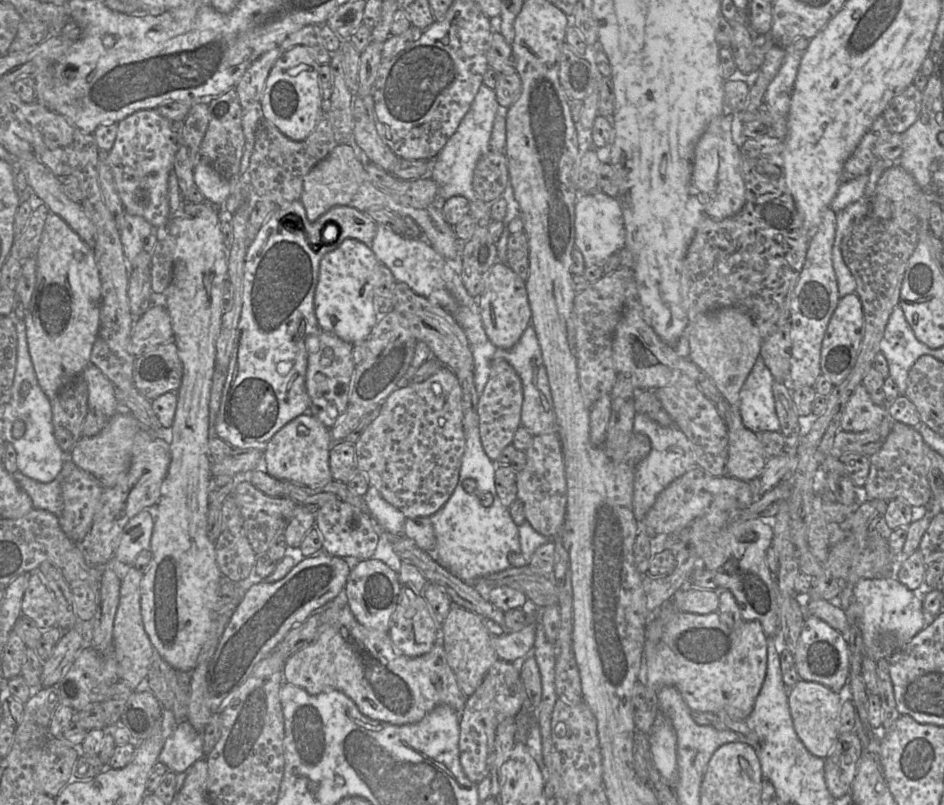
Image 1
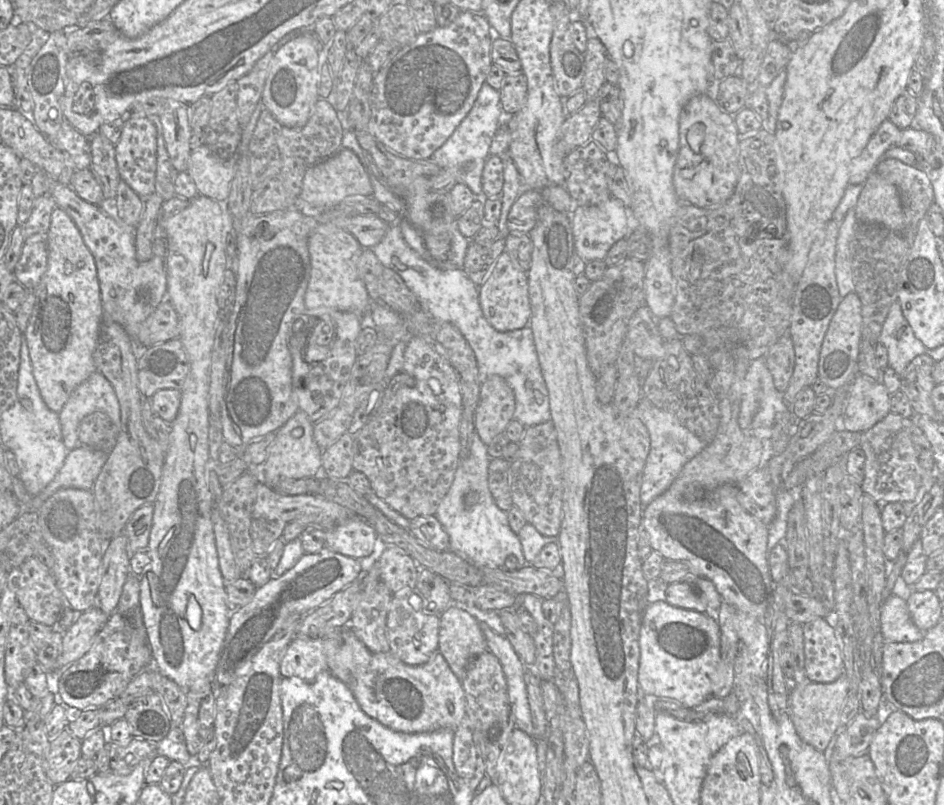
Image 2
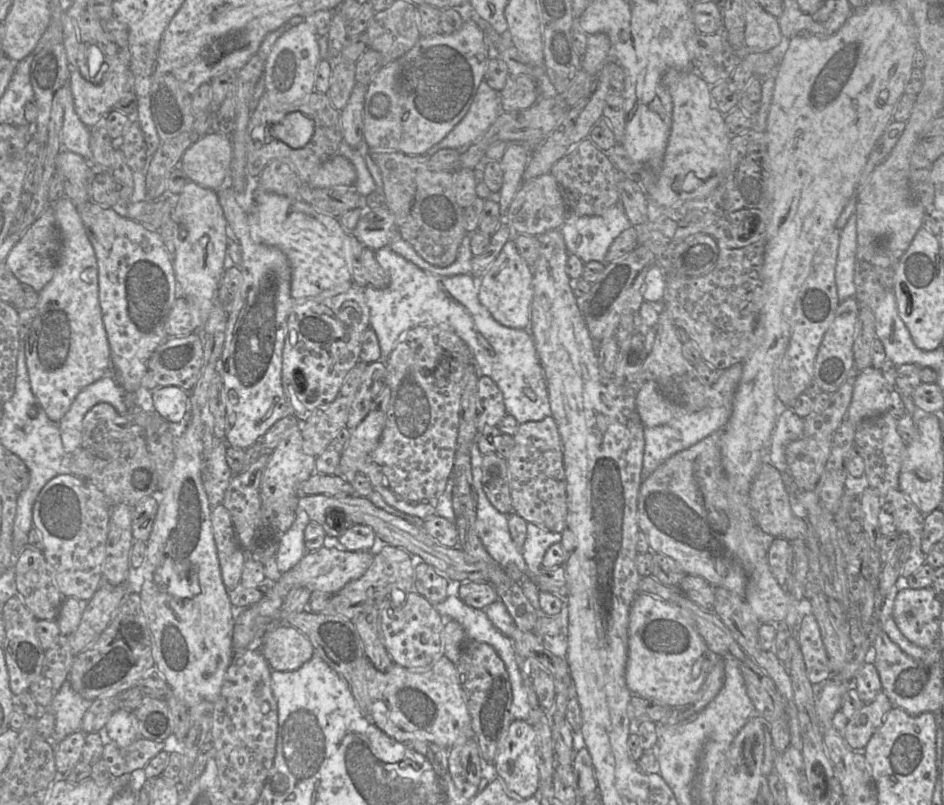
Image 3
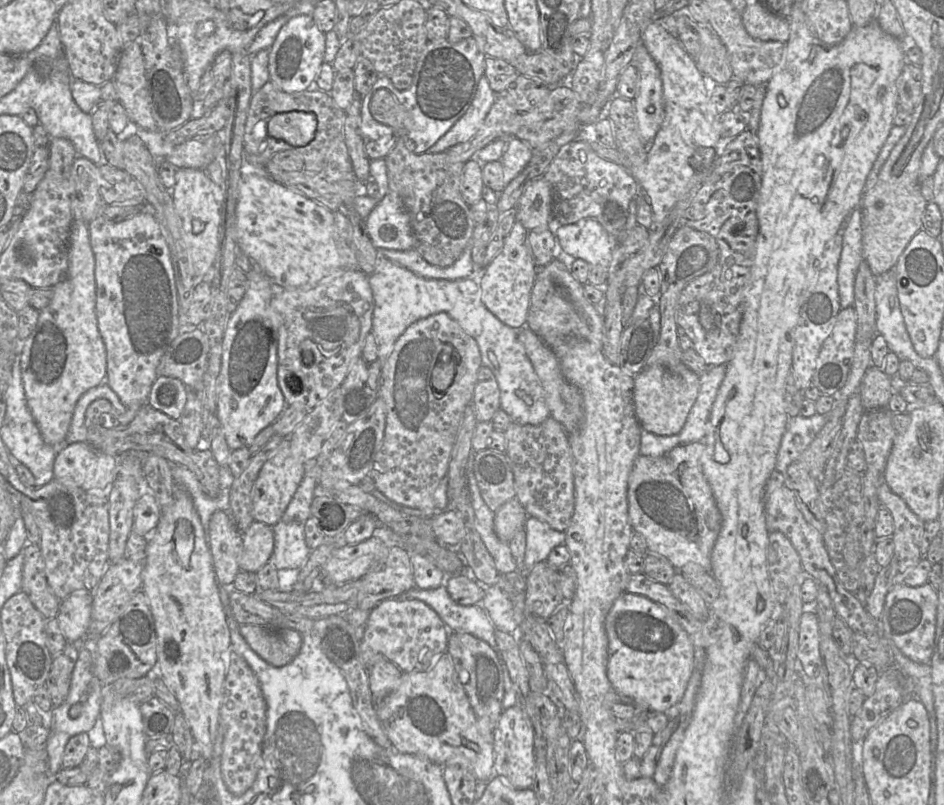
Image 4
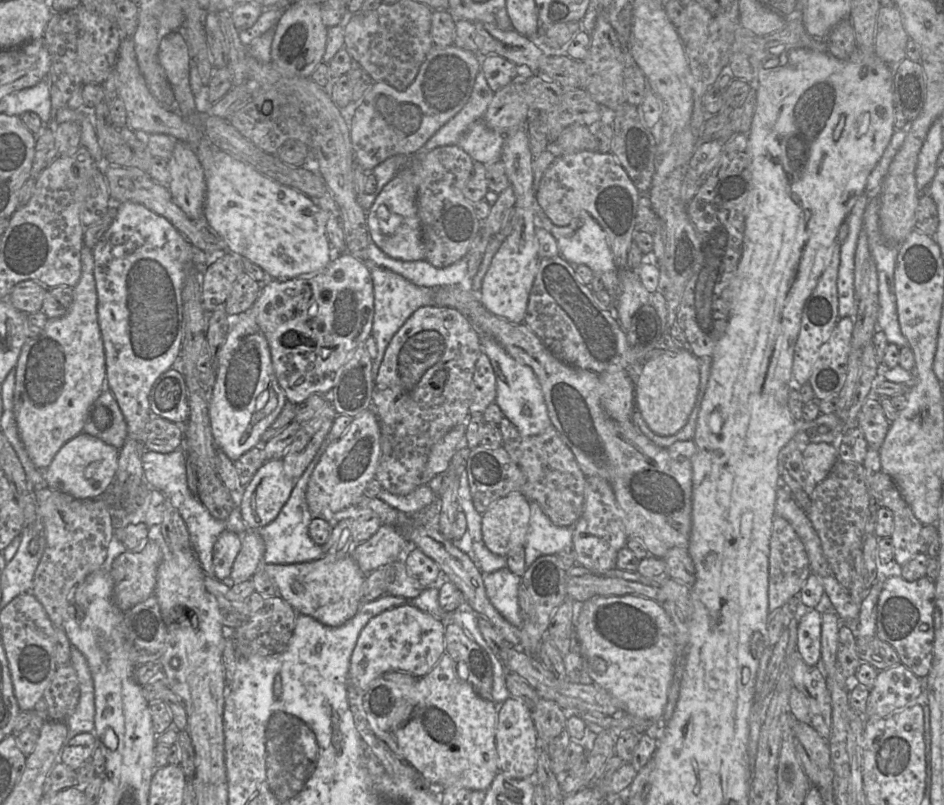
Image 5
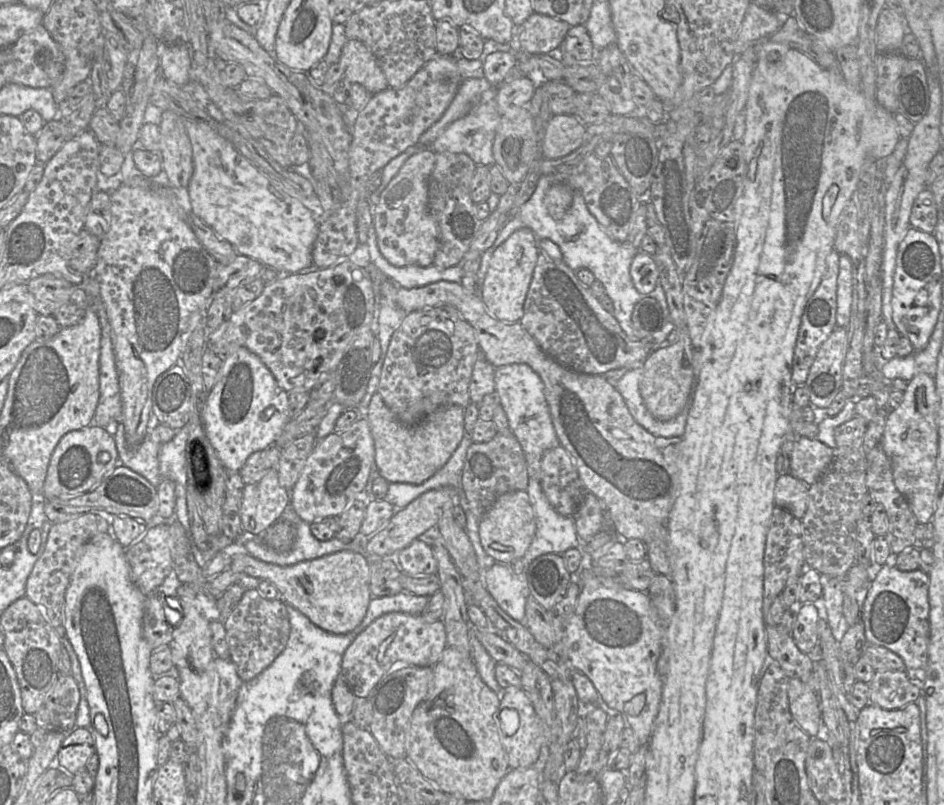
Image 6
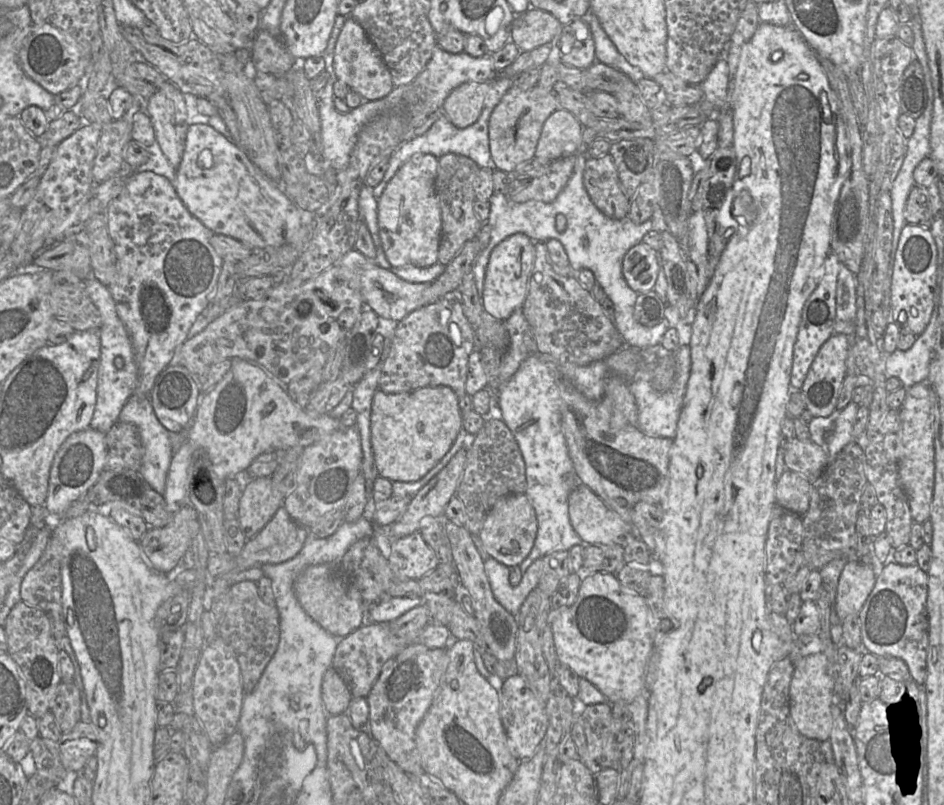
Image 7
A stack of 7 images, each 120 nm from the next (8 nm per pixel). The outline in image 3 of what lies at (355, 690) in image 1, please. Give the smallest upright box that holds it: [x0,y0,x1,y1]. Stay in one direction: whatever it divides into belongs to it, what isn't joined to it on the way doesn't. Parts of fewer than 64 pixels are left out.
[260,624,474,749]

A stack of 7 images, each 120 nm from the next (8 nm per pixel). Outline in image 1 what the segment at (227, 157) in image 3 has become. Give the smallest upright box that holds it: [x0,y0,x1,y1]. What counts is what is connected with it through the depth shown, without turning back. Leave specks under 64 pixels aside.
[193,160,232,205]

